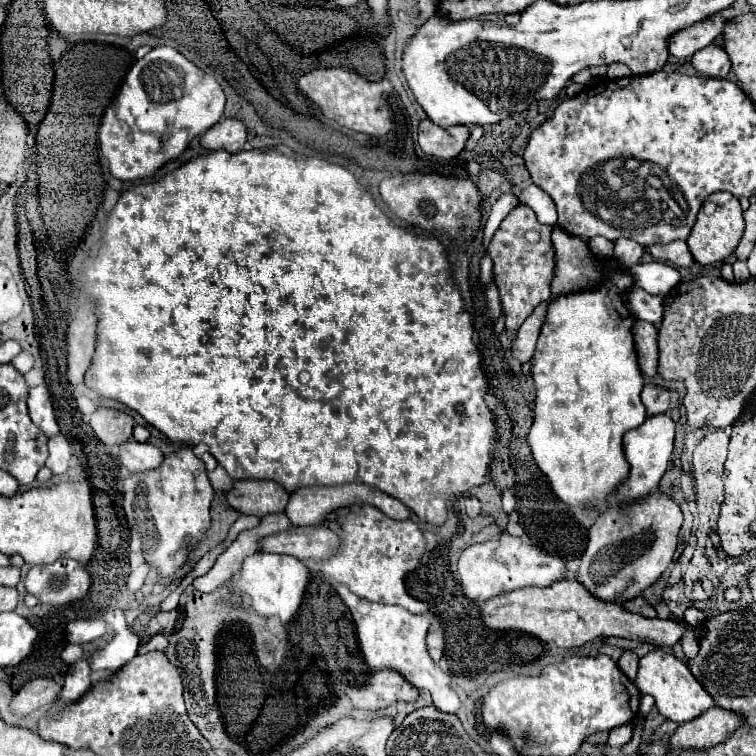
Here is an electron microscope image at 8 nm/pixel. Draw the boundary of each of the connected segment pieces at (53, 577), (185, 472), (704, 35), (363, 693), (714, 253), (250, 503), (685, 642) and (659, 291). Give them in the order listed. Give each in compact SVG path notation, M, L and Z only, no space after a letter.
M56 560L54 564L32 566L24 586L28 594L36 596L42 604L66 606L86 596L90 588L90 576L76 560Z
M180 448L172 454L166 454L164 462L150 472L130 474L124 480L124 502L122 502L128 524L130 524L130 534L132 534L130 546L136 546L140 542L142 550L146 554L146 562L152 564L160 576L172 576L174 570L186 562L188 550L204 538L204 534L210 526L212 498L214 498L214 490L206 476L206 466L198 456L194 456L192 448Z
M714 14L698 24L686 26L670 36L668 52L676 58L690 58L700 48L712 44L722 34L724 24L726 24L726 20L720 14Z
M382 668L374 672L368 686L348 688L348 698L356 708L376 712L398 700L416 702L420 698L420 690L392 668Z
M716 192L704 200L686 244L690 248L694 262L706 266L706 264L726 260L726 256L732 254L734 248L738 246L742 232L744 232L744 218L742 218L742 208L738 198L730 196L730 192Z
M236 480L226 492L226 502L232 510L254 516L284 512L288 498L290 494L270 480Z
M690 626L689 630L680 642L683 652L688 658L694 658L696 657L696 654L698 654L698 643L695 640L693 629L694 627Z
M664 262L636 264L634 268L630 268L630 276L634 278L634 284L638 284L642 290L662 298L680 282L680 272Z

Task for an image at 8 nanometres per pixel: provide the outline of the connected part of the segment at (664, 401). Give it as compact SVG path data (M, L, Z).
M644 384L642 388L642 404L646 406L646 414L654 416L654 414L662 414L668 410L670 406L670 390L664 386L656 386L656 384Z

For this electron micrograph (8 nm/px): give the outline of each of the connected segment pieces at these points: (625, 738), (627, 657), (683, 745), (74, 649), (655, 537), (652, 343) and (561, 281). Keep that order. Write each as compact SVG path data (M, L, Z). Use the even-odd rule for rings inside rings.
M625 724L613 728L609 732L607 746L608 747L621 747L626 744L632 737L632 724Z
M624 650L619 659L618 667L631 681L636 678L639 657L630 650Z
M718 706L706 710L692 722L680 724L670 738L670 750L706 750L728 740L742 726L742 718Z
M68 644L62 649L62 652L60 653L60 658L67 665L71 665L83 657L83 649L79 645Z
M658 490L626 506L610 506L590 528L588 548L580 560L580 582L606 602L622 604L624 600L636 598L652 586L672 562L682 520L682 510L672 496Z
M644 320L634 322L634 348L638 354L638 366L644 376L654 376L658 370L658 330Z
M552 228L552 242L556 248L556 272L552 280L552 296L594 290L602 284L602 274L608 276L610 268L602 266L588 250L588 244L566 234L562 228Z

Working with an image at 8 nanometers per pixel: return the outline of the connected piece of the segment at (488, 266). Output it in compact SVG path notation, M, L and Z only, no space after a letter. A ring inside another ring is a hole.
M488 254L480 262L480 282L482 284L490 284L492 282L492 260L490 260Z

